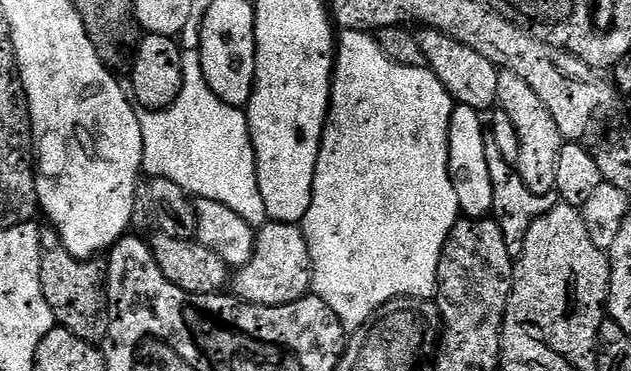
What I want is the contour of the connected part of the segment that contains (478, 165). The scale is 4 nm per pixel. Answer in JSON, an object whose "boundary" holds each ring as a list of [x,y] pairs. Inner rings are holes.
{"boundary":[[[457,104],[449,123],[449,173],[451,186],[459,198],[461,216],[470,220],[483,220],[492,213],[495,190],[489,173],[490,145],[487,143],[487,124],[478,109]]]}

